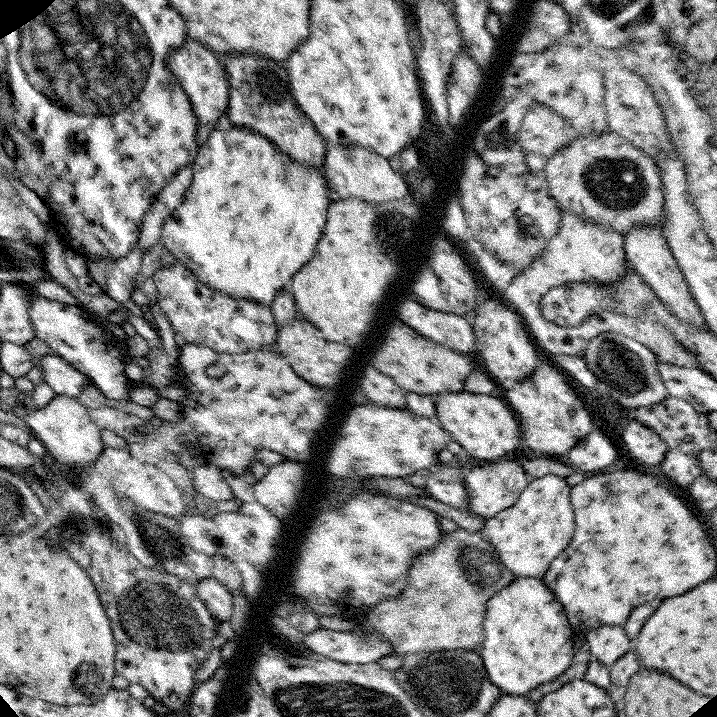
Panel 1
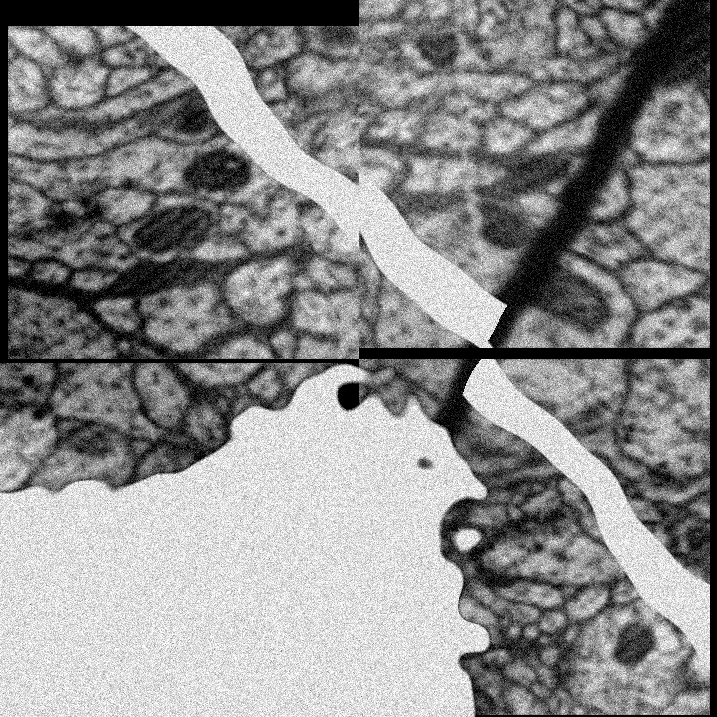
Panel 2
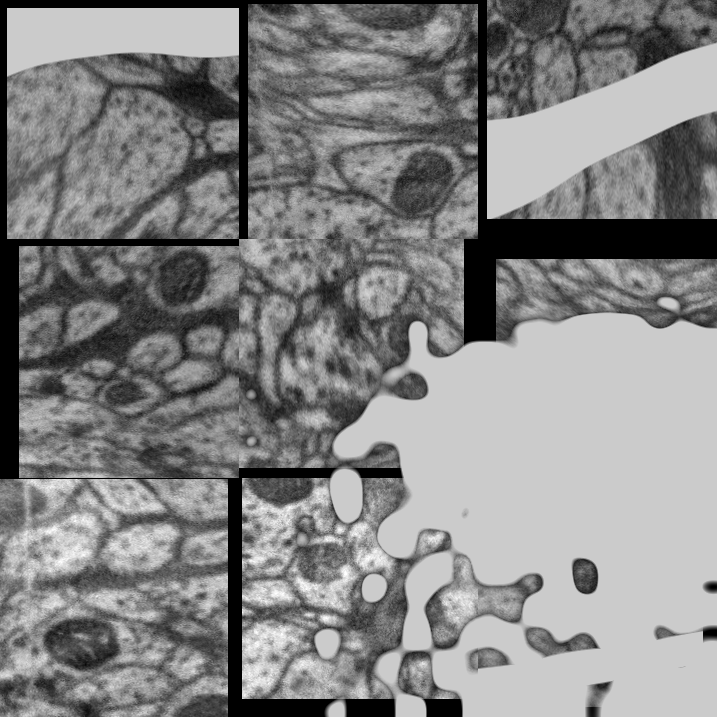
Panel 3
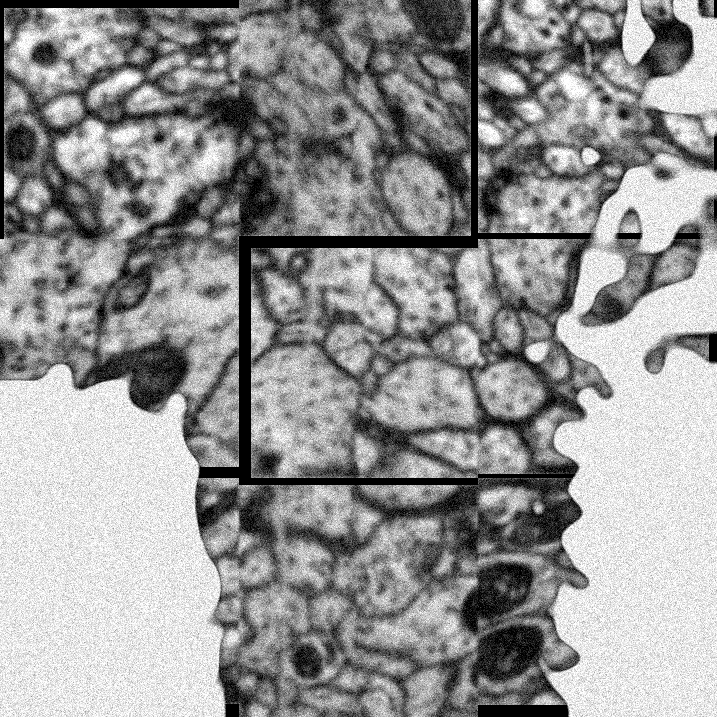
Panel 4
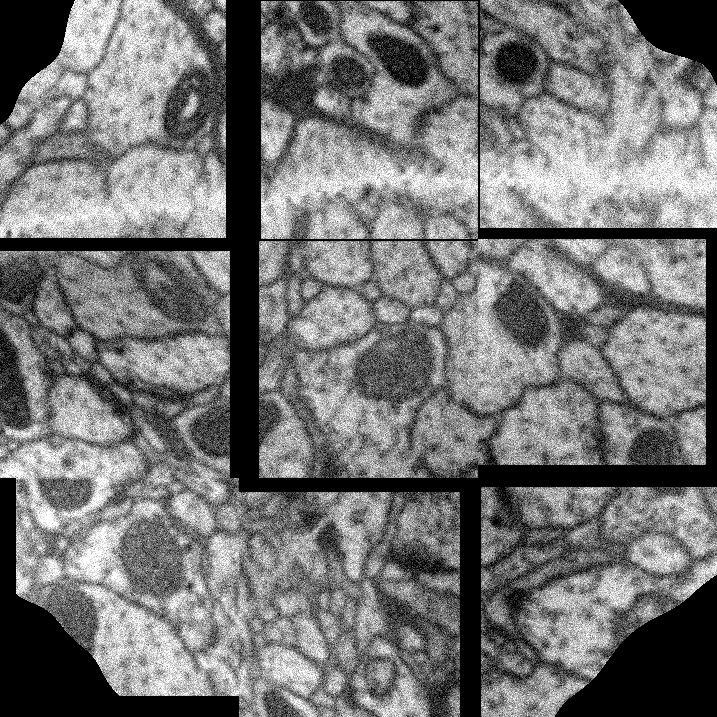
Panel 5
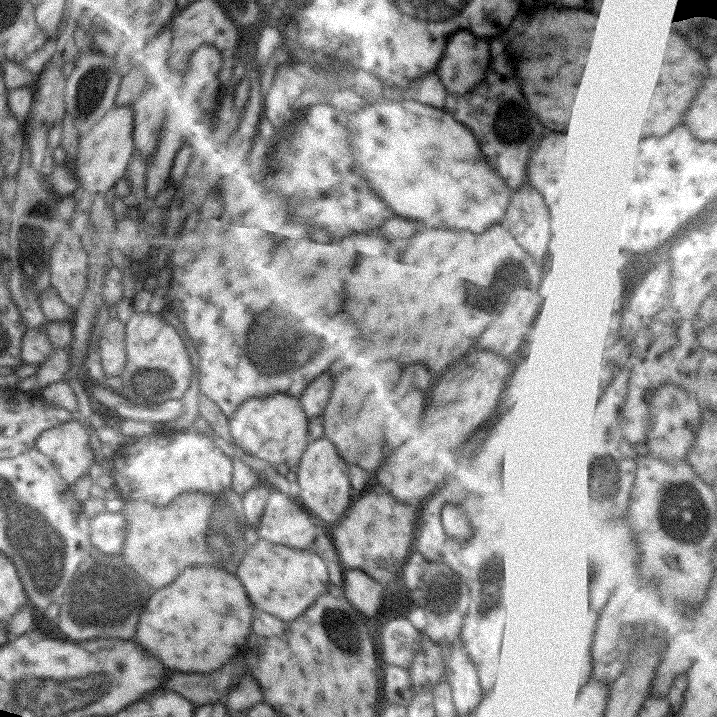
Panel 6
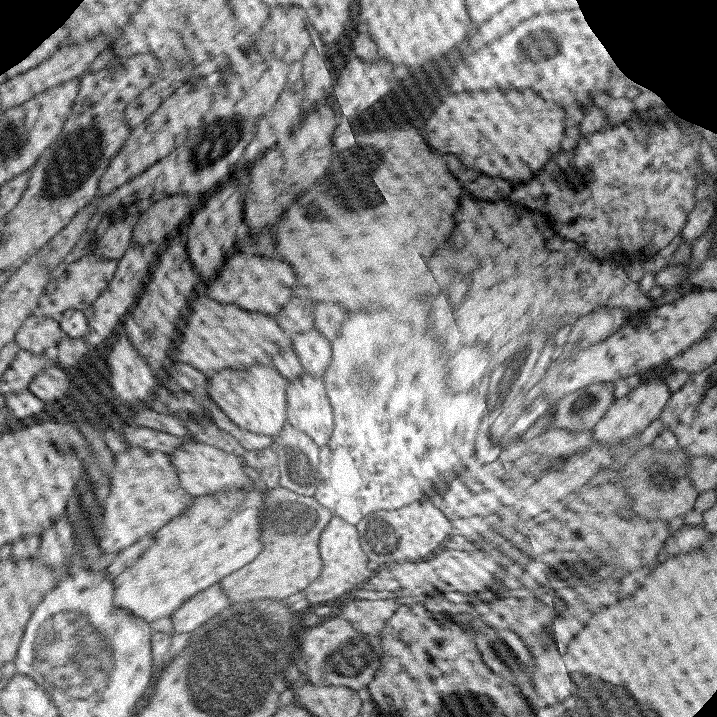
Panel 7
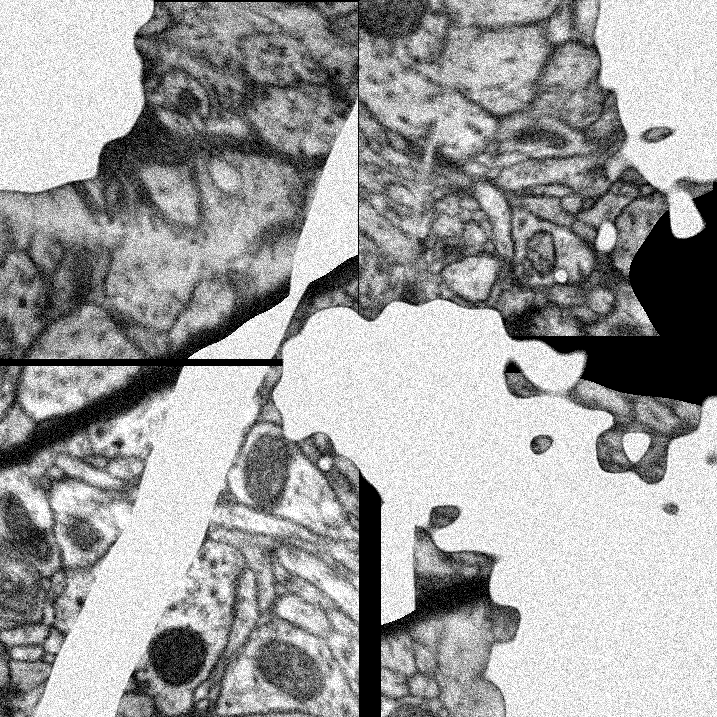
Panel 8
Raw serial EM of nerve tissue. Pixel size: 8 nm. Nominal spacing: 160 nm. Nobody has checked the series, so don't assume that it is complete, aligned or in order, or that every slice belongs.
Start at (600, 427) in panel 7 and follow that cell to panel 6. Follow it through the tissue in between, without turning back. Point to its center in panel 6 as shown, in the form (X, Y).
(103, 155)

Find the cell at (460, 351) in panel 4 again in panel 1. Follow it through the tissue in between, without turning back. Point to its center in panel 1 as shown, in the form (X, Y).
(382, 391)

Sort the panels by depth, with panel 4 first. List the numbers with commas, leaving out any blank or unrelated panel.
4, 2, 1, 6, 5, 8, 3, 7

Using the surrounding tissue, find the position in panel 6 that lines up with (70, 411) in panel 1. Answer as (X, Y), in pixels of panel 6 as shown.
(112, 141)

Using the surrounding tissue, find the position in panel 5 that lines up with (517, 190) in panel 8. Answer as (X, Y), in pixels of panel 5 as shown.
(382, 601)

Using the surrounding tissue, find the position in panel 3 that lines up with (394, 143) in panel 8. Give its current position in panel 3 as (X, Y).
(304, 174)

